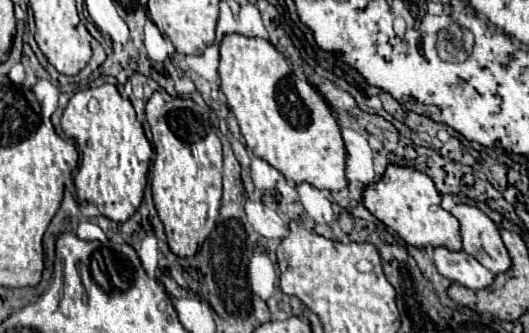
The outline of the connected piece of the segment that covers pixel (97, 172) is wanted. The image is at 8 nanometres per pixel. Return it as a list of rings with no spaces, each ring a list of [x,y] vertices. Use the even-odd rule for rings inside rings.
[[[112,84],[76,92],[64,110],[62,130],[76,140],[82,152],[82,164],[74,176],[78,200],[96,204],[100,214],[114,222],[126,222],[142,202],[152,160],[152,146],[136,120],[130,100],[122,98]],[[92,98],[97,106],[92,106]]]

